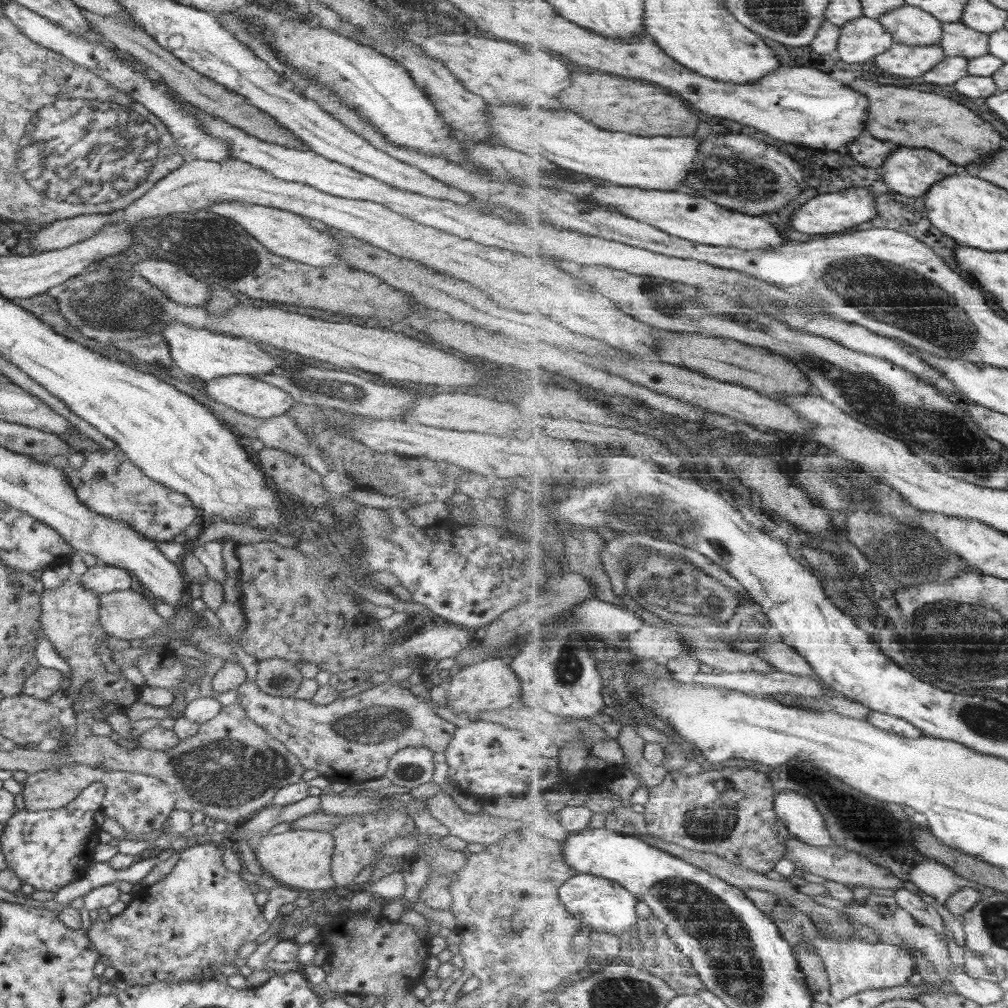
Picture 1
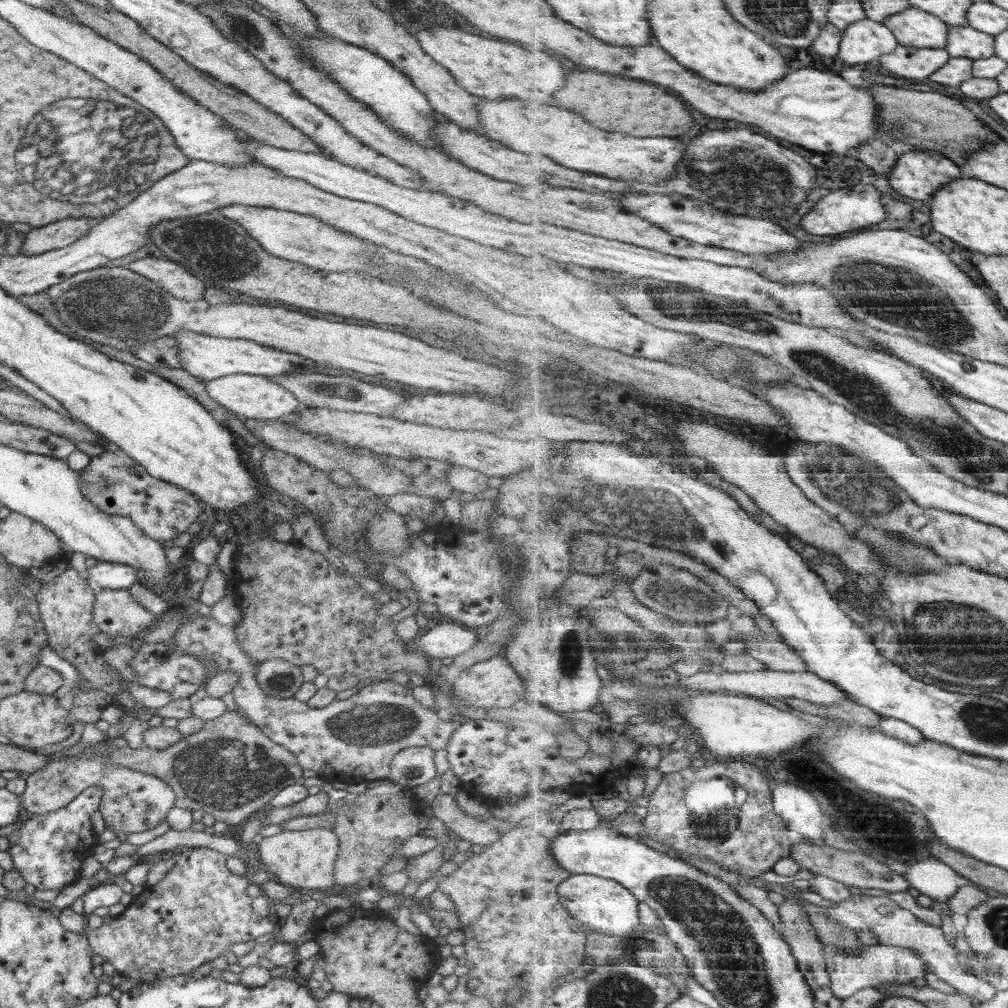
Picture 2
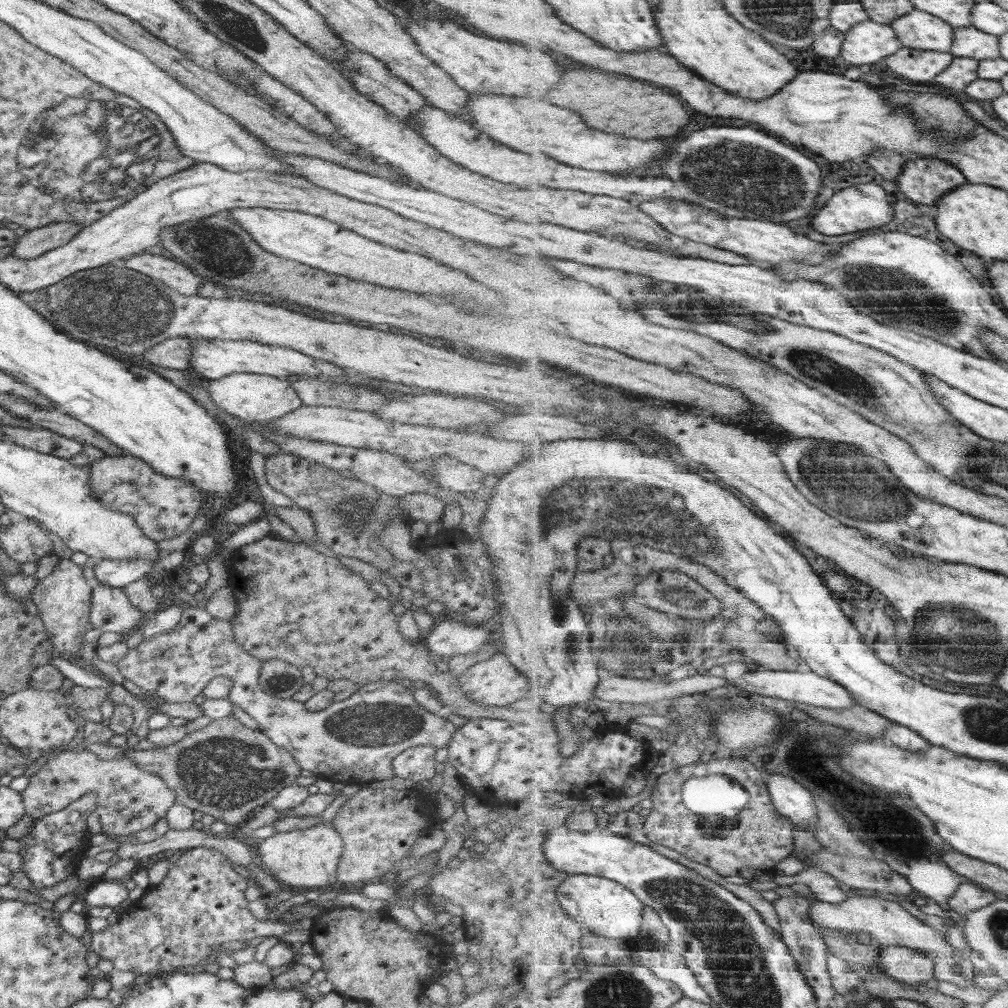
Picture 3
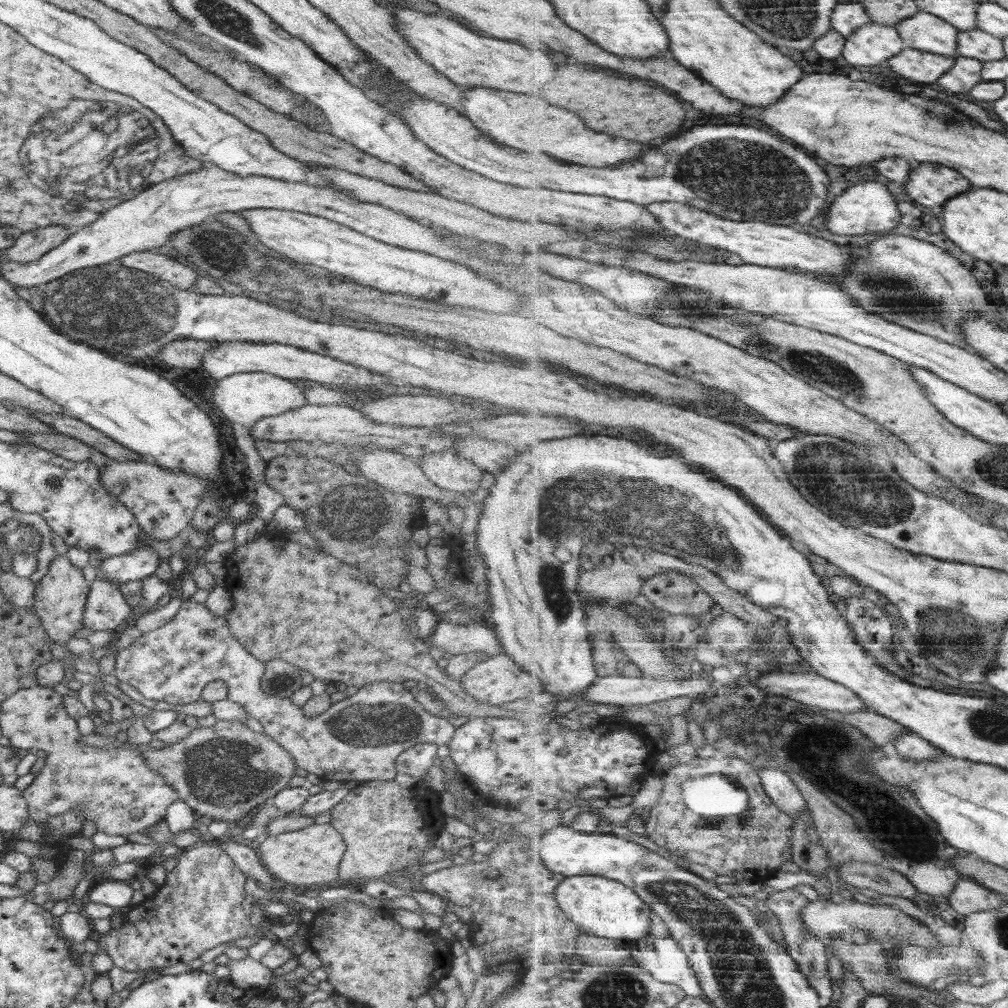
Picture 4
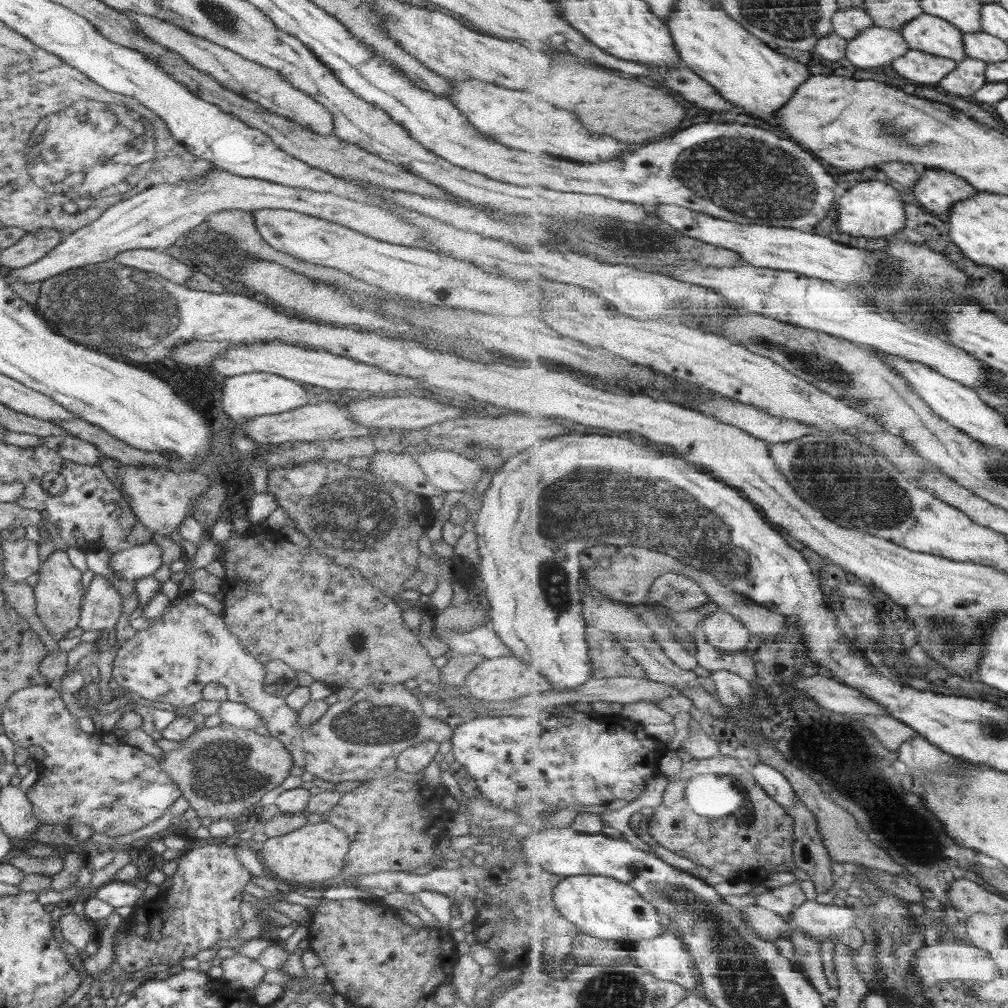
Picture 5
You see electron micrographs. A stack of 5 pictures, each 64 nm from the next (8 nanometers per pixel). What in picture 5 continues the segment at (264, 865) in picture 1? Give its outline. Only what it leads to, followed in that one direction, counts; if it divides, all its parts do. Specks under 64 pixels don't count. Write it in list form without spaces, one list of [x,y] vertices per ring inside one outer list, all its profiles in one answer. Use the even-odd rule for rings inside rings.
[[[324,821],[319,824],[307,823],[302,828],[276,838],[268,838],[261,849],[264,855],[264,862],[270,872],[276,874],[276,878],[295,882],[301,886],[314,886],[323,884],[330,878],[341,877],[344,868],[344,857],[349,851],[350,838],[332,825]]]

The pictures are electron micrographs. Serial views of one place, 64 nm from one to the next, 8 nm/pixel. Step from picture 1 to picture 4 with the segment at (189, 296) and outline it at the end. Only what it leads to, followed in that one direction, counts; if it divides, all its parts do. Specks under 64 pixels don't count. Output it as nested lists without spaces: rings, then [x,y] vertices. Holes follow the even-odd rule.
[[[131,252],[123,256],[122,264],[134,270],[142,270],[150,275],[158,276],[158,279],[168,282],[170,285],[186,291],[192,291],[196,283],[196,272],[164,254],[154,252]]]

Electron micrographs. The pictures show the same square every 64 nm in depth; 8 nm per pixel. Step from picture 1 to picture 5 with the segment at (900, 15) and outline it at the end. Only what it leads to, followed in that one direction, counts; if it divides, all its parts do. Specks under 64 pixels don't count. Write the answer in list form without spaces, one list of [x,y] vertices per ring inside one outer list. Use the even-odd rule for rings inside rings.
[[[924,13],[919,19],[911,20],[901,31],[912,49],[957,61],[968,58],[966,32],[941,16]]]

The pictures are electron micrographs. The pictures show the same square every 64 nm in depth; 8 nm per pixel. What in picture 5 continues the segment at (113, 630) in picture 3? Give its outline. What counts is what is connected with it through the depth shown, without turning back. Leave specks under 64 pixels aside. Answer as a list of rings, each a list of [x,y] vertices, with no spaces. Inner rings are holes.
[[[100,575],[94,576],[81,604],[78,627],[85,631],[114,628],[122,614],[121,595],[114,585]]]

